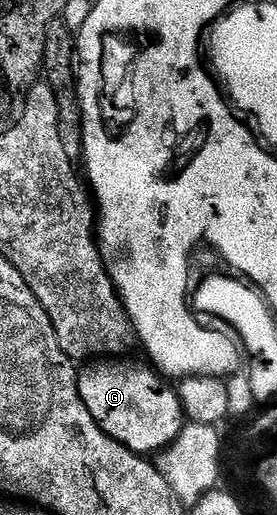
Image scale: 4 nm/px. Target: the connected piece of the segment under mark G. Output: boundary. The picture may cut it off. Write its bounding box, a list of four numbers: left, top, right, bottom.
[76,359,186,455]

